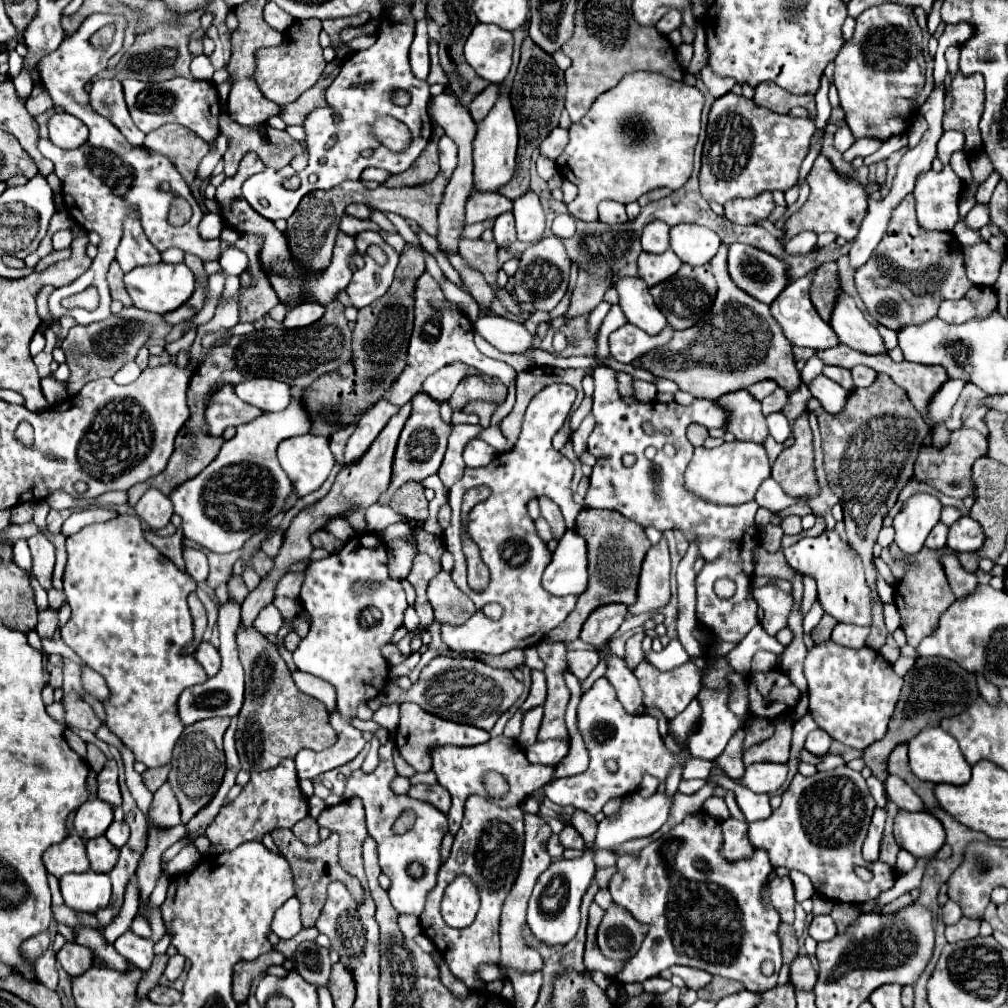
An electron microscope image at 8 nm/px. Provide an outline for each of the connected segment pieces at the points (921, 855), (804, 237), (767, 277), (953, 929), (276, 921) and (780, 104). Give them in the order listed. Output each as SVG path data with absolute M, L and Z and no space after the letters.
M900 811L894 819L894 837L916 859L932 859L944 845L944 827L928 811Z
M806 231L806 233L798 233L796 237L792 237L790 241L788 241L788 253L808 253L810 249L814 249L816 247L816 241L818 241L818 235L816 233L810 233L810 231Z
M746 243L728 247L730 279L754 299L770 305L788 285L790 265Z
M962 917L958 923L946 927L946 939L950 943L956 941L970 941L978 935L980 929L980 921L978 919L970 919L970 917Z
M292 897L276 911L276 915L272 919L272 931L280 939L290 939L300 929L302 929L302 923L300 923L300 901L296 901Z
M774 83L758 85L756 95L754 95L754 103L760 107L766 107L770 111L776 111L776 113L788 113L792 107L802 105L812 113L812 119L816 113L816 105L814 105L812 95L792 95Z

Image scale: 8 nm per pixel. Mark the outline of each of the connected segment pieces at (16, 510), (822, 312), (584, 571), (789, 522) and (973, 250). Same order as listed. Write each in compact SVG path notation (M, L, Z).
M22 503L14 507L11 511L11 523L22 524L31 521L33 518L33 504Z
M836 263L820 265L812 277L810 299L814 309L824 321L830 321L830 313L836 301L836 291L838 291L838 265Z
M567 529L544 571L542 585L552 595L582 595L588 585L587 543L574 529Z
M790 515L790 517L784 517L782 521L782 529L786 535L798 535L802 531L802 525L800 525L800 517L796 515Z
M987 242L975 246L963 246L966 273L974 285L994 285L1000 274L1000 267L1006 261L1006 255L993 255Z

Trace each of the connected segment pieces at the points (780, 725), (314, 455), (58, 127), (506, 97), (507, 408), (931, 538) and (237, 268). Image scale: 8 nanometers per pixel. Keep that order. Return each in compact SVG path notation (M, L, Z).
M788 717L774 721L774 735L764 743L758 743L744 751L744 765L760 763L760 761L782 761L788 763L790 743L792 743L792 723Z
M300 435L278 445L278 461L292 481L296 495L306 497L316 491L334 467L334 455L326 437Z
M54 113L48 131L50 141L60 149L76 149L88 139L86 125L68 113Z
M500 83L500 95L492 111L484 121L478 123L478 133L474 139L474 185L480 193L492 193L500 185L506 185L516 169L516 145L518 145L518 125L510 101L510 89Z
M515 375L514 379L512 380L510 384L510 387L508 388L508 395L507 395L506 401L502 405L498 406L498 408L496 409L495 413L493 414L491 418L490 423L494 421L494 417L496 417L496 421L498 421L498 419L500 420L503 419L513 409L515 400L516 400L516 396L515 396L516 378L517 378L517 375Z
M938 523L938 525L930 531L930 535L928 535L928 539L926 539L926 547L928 547L928 549L940 549L940 547L944 547L944 545L946 545L946 535L948 535L948 527L946 527L944 523Z
M226 247L222 257L220 257L220 265L224 269L226 275L232 275L232 273L244 273L246 267L248 267L248 257L246 253L242 253L240 249L236 247Z

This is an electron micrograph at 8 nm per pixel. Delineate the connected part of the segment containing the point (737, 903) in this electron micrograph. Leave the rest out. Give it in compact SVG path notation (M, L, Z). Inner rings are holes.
M696 813L688 815L664 837L652 841L636 857L618 857L618 871L608 885L612 899L640 923L646 923L650 931L640 951L614 977L616 981L642 983L672 965L688 965L740 981L748 991L756 993L764 993L776 985L782 967L782 945L778 937L780 915L774 905L764 901L764 887L772 873L768 855L756 849L752 859L730 863L722 857L720 849L720 823L710 815ZM766 959L776 965L772 977L760 971Z

